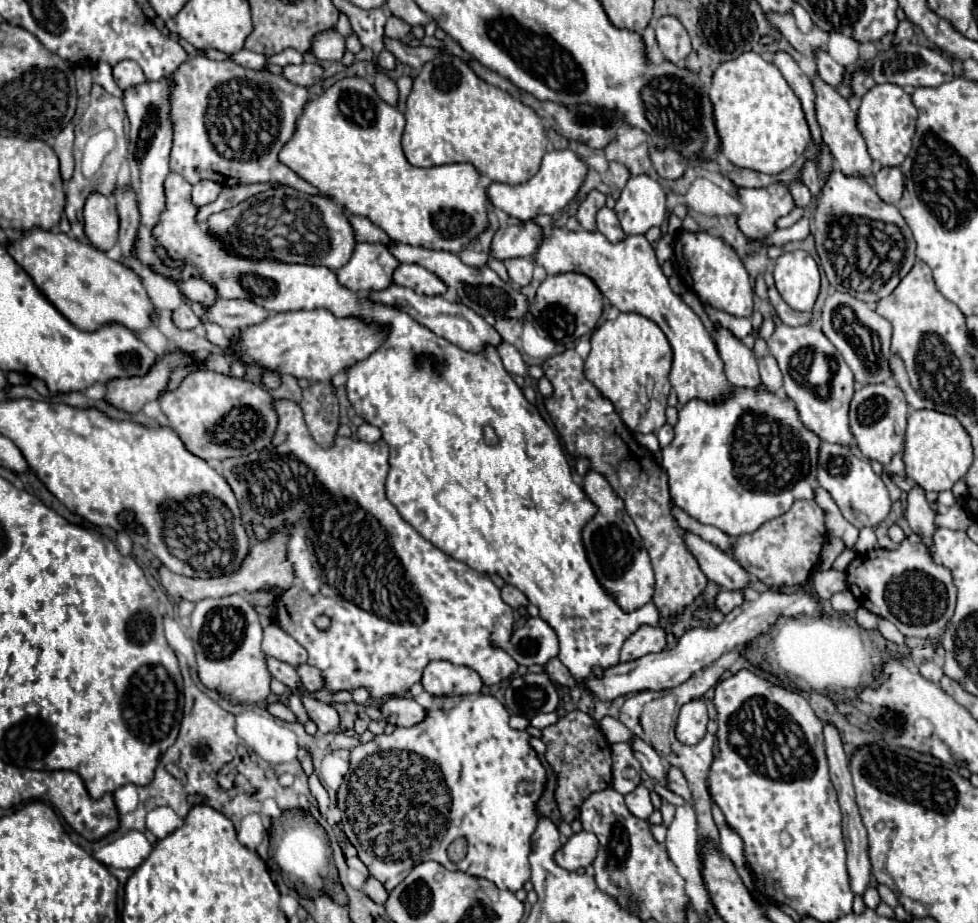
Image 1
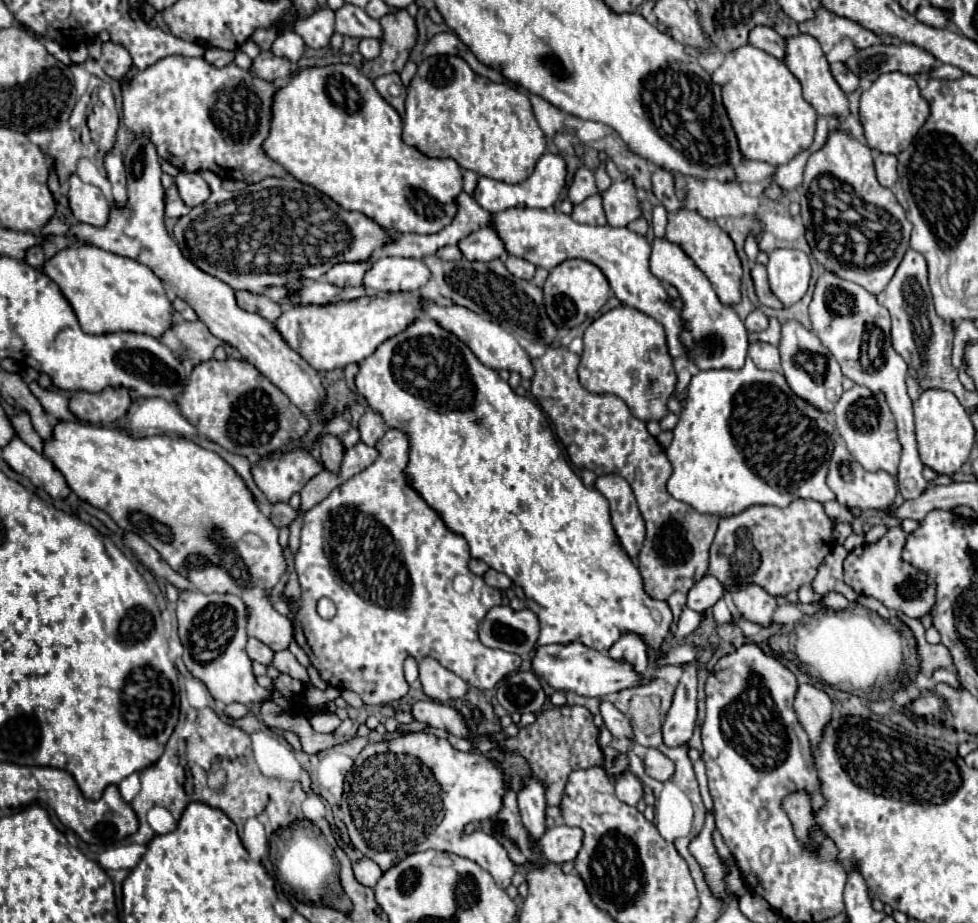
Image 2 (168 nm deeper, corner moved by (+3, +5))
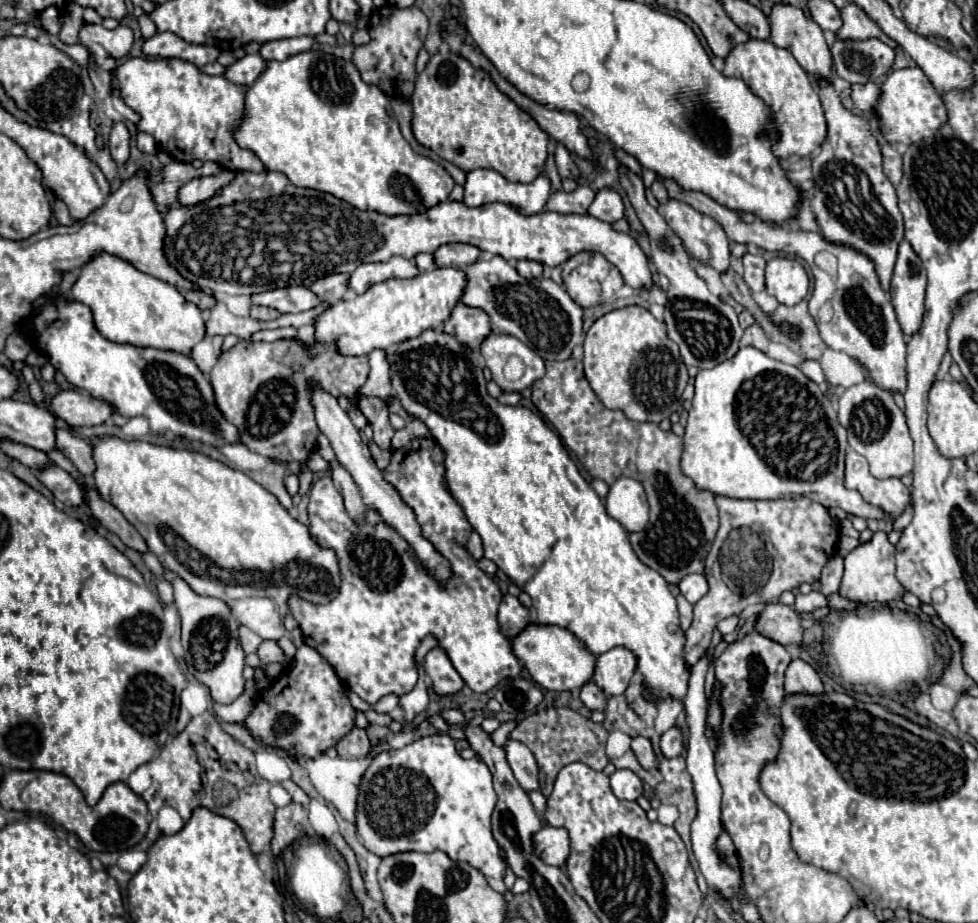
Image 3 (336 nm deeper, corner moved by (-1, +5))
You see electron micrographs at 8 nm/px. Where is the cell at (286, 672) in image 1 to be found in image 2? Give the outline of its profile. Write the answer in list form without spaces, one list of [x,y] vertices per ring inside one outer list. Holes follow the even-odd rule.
[[[254,637],[248,639],[248,645],[246,645],[246,653],[252,661],[258,661],[262,665],[272,665],[272,659],[274,659],[274,651],[268,649],[268,645],[264,645],[262,641],[256,641]]]

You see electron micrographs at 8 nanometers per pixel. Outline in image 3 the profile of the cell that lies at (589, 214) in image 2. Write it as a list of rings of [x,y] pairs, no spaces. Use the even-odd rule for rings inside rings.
[[[578,185],[574,191],[554,191],[550,199],[546,201],[548,211],[558,211],[558,213],[578,213],[586,215],[588,205],[592,203],[594,191],[588,185]]]

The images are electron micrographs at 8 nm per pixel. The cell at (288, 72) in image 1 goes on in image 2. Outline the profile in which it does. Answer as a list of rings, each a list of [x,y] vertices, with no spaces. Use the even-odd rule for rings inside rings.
[[[262,51],[254,59],[250,71],[256,77],[266,79],[266,81],[284,81],[284,79],[288,79],[294,73],[294,65],[288,59],[284,59],[284,57],[276,59],[276,55],[272,51]]]

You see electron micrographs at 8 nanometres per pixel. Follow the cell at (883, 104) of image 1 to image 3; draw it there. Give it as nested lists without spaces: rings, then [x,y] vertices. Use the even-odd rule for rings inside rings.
[[[906,67],[892,71],[882,83],[878,117],[880,129],[892,145],[912,145],[920,143],[926,137],[932,137],[948,121],[948,109],[924,71],[920,67]]]

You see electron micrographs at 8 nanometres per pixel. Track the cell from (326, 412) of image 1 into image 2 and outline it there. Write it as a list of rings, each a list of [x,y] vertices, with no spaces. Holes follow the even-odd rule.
[[[328,433],[324,437],[320,437],[320,457],[322,457],[322,463],[328,471],[338,471],[340,469],[340,461],[342,461],[342,455],[344,455],[344,447],[340,443],[340,439],[334,435],[334,433]]]

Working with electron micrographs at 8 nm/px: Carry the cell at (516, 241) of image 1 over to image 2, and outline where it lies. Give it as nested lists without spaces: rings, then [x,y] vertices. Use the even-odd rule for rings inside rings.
[[[482,227],[458,243],[468,261],[492,261],[506,253],[506,247],[494,227]]]

